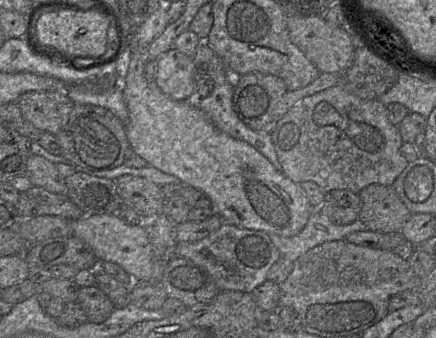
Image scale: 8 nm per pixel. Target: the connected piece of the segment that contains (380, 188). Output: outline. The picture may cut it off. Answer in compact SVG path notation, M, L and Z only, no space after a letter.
M370 184L359 192L361 211L358 219L367 230L381 233L399 233L412 213L399 198L392 186Z

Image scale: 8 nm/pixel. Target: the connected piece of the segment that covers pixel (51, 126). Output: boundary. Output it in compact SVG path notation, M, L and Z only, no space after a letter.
M65 90L29 91L17 100L24 120L43 132L57 134L67 123L75 102Z

